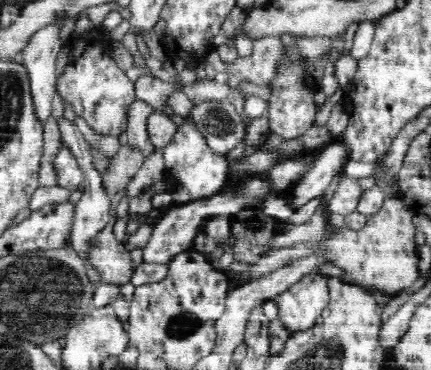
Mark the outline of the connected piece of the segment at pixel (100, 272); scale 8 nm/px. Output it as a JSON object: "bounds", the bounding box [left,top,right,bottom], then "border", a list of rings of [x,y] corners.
{"bounds":[76,210,133,284],"border":[[[116,210],[109,213],[110,222],[92,234],[84,242],[82,250],[76,250],[76,255],[86,264],[101,282],[124,284],[131,280],[133,272],[130,266],[130,253],[123,242],[116,239],[113,231],[114,224],[118,221]]]}

